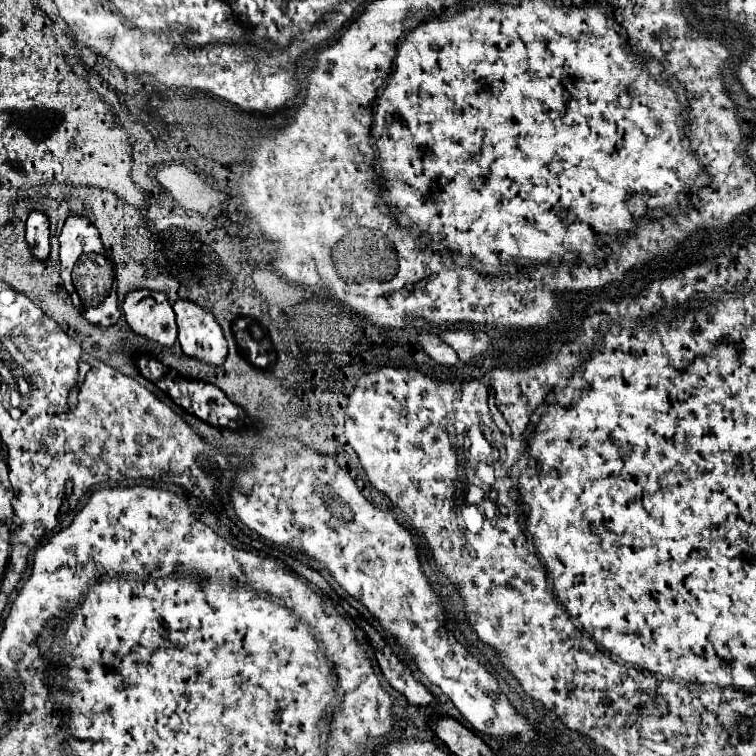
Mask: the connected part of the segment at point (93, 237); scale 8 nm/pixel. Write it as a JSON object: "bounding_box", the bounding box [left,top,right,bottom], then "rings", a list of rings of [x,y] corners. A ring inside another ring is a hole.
{"bounding_box":[59,217,105,303],"rings":[[[67,217],[59,235],[59,243],[61,243],[61,277],[65,281],[65,289],[73,297],[73,303],[79,303],[75,287],[71,287],[71,271],[75,267],[75,259],[79,259],[79,255],[85,255],[87,251],[99,253],[105,249],[101,245],[99,231],[83,217]]]}

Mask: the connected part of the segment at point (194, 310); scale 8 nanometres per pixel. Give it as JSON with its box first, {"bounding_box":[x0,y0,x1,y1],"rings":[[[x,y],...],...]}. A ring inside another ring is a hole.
{"bounding_box":[173,301,227,365],"rings":[[[177,301],[173,311],[177,315],[183,353],[207,365],[223,365],[227,359],[227,341],[215,317],[191,301]]]}

